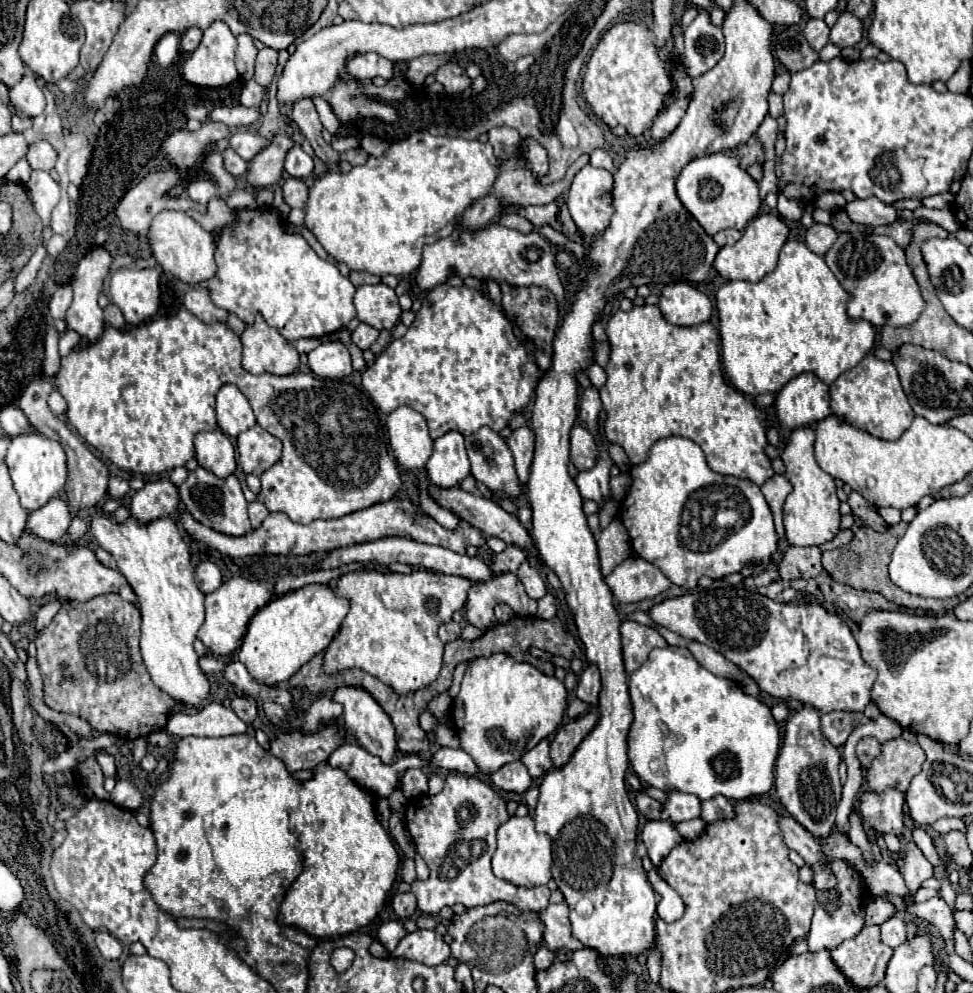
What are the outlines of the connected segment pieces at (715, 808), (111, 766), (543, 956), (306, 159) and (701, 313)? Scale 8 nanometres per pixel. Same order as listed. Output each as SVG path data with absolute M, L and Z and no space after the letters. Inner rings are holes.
M717 797L711 801L703 801L703 809L701 809L701 819L705 823L715 823L715 821L727 821L735 817L735 809L733 803L727 801L725 797Z
M97 753L97 761L99 761L105 777L115 777L115 761L113 761L111 755L107 755L107 753Z
M541 945L533 957L535 967L549 967L549 963L553 963L553 951L547 949L545 945Z
M293 145L293 147L287 151L285 171L287 171L291 177L299 177L299 179L305 179L305 177L311 175L311 171L313 171L313 159L301 149L301 145Z
M673 283L663 287L659 309L669 323L691 327L709 321L713 305L705 293L689 283Z

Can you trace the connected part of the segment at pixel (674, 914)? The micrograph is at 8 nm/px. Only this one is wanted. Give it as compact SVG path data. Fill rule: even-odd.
M655 867L649 871L649 881L651 881L653 889L661 895L661 901L657 905L657 915L663 921L677 921L683 915L683 909L685 909L685 905L681 903L681 897L659 877Z

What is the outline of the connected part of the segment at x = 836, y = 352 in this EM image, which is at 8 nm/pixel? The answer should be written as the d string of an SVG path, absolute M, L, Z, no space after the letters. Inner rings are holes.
M787 241L779 253L779 263L777 263L777 269L773 273L769 273L767 277L763 277L761 281L757 283L751 283L751 281L727 281L721 285L721 289L717 291L717 311L719 311L719 333L721 333L721 345L723 345L723 367L725 367L725 373L729 377L729 381L745 395L761 395L761 393L767 393L767 391L781 391L781 387L785 383L789 383L793 377L805 373L805 371L811 371L815 373L817 377L821 377L825 383L833 383L841 373L849 371L851 367L855 367L873 347L873 341L875 341L875 327L873 323L865 321L865 319L851 319L847 315L847 303L851 301L851 295L843 289L843 285L839 283L839 279L833 275L833 271L827 267L825 259L817 253L813 253L803 241Z

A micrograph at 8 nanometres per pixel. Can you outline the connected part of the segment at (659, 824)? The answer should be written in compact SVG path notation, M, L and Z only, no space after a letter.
M655 819L647 821L641 829L641 839L647 847L647 855L657 867L677 845L681 845L685 839L677 831L677 825L671 819Z

